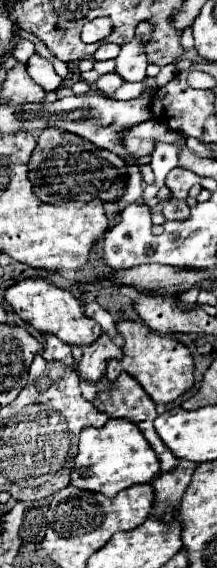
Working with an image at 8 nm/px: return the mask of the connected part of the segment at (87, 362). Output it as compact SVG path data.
M102 333L102 339L98 339L94 347L82 347L82 351L84 355L76 365L76 371L90 383L98 383L102 377L106 377L106 365L110 359L122 359L122 349L116 347L106 333Z

